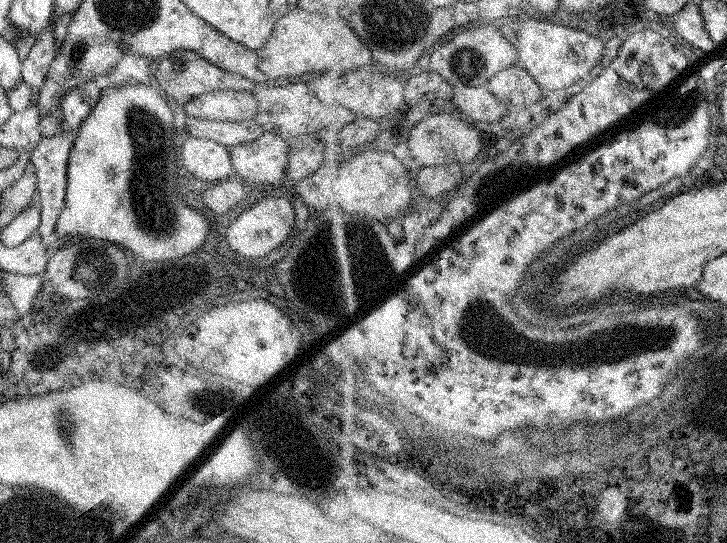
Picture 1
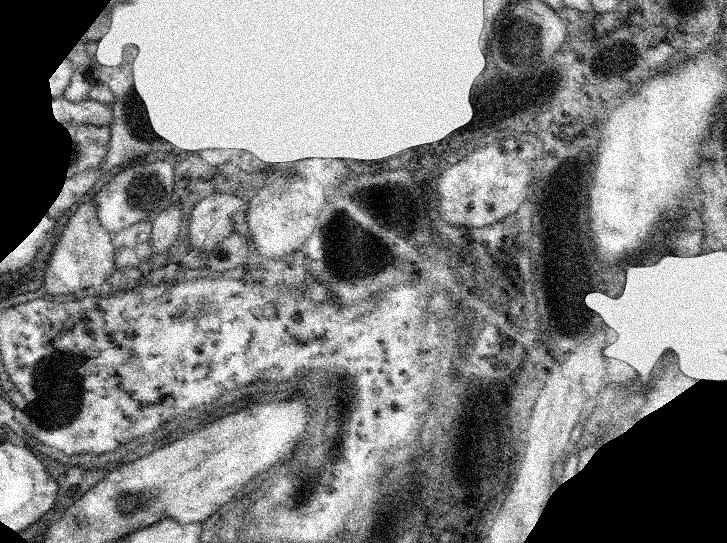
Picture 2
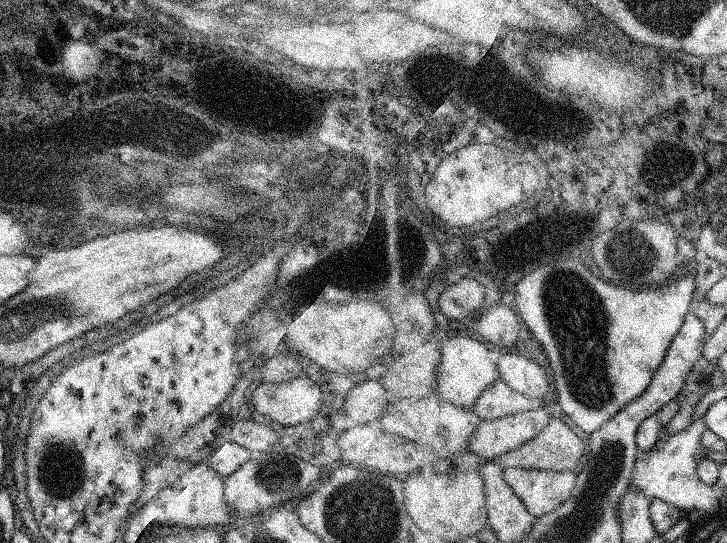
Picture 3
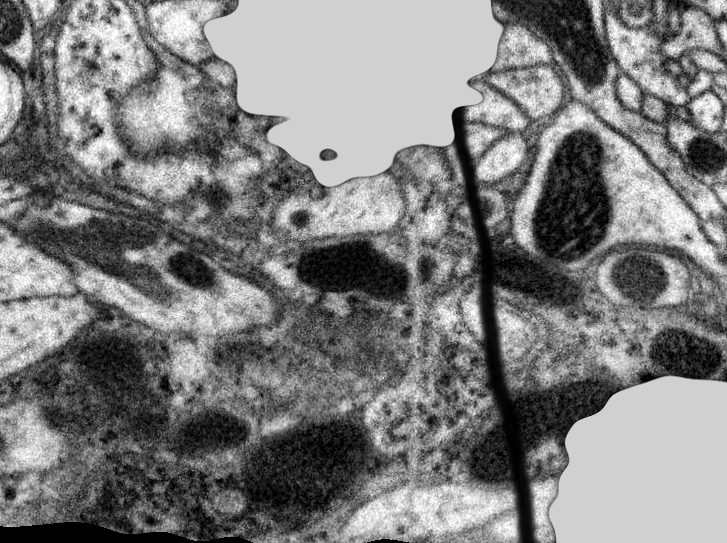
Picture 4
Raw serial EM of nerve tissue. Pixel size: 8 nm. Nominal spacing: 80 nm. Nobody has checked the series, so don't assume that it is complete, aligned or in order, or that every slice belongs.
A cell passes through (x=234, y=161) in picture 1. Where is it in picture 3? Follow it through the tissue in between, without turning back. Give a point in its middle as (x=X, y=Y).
(x=465, y=365)

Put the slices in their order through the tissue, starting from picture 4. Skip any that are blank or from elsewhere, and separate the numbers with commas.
4, 3, 2, 1

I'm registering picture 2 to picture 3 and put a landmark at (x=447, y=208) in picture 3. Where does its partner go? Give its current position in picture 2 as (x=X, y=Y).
(x=445, y=201)

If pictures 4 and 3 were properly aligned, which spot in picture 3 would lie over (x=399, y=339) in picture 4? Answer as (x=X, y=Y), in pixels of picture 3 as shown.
(x=360, y=199)

